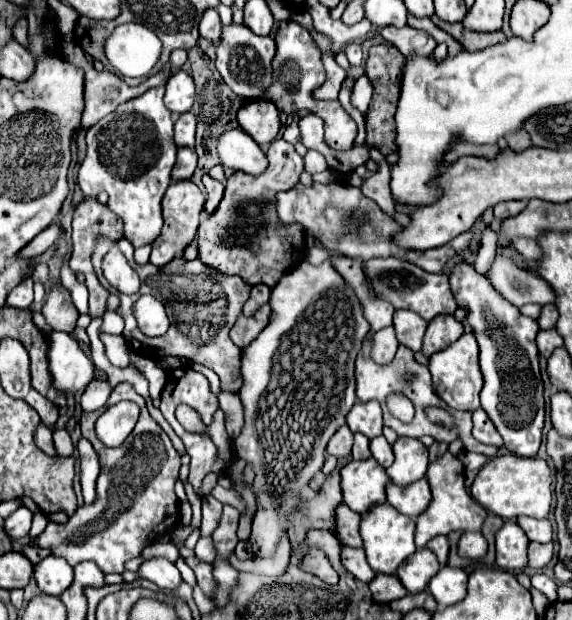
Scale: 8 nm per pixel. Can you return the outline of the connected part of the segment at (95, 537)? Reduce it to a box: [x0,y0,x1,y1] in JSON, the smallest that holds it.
[31,384,179,574]

